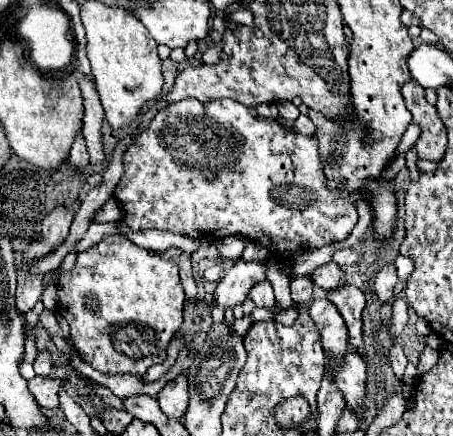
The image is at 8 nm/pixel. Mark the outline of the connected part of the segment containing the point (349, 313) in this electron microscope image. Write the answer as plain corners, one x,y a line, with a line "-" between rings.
345,285
339,289
333,289
329,293
329,301
339,309
341,317
345,319
347,331
349,331
349,343
359,351
363,359
367,359
365,353
365,343
363,343
363,321
361,321
361,311
365,307
365,295
357,287

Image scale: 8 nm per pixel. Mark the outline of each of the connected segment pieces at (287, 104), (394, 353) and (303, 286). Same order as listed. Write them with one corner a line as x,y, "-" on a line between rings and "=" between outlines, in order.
283,101
283,103
277,103
277,109
279,109
279,115
283,121
287,123
293,123
297,117
299,117
299,109
291,103
291,101
=
397,341
391,343
391,347
389,347
389,355
387,355
387,357
389,357
389,361
391,361
393,373
397,375
397,379
401,379
405,367
407,367
407,357
405,357
405,353
403,353
403,349
401,349
401,345
399,345
=
303,275
303,277
293,277
291,279
291,299
297,307
303,307
311,301
313,297
313,279
311,275

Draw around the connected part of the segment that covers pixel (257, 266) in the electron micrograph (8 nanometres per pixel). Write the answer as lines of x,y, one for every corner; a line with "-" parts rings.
239,261
219,281
209,305
221,309
233,309
235,305
245,303
251,287
259,281
265,281
265,267
261,263

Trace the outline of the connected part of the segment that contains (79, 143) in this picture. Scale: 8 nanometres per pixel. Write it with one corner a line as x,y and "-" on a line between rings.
79,133
79,137
75,139
73,147
71,147
71,153
69,153
69,165
73,169
85,169
89,163
89,155
87,155
87,147
85,147
85,139
83,135

